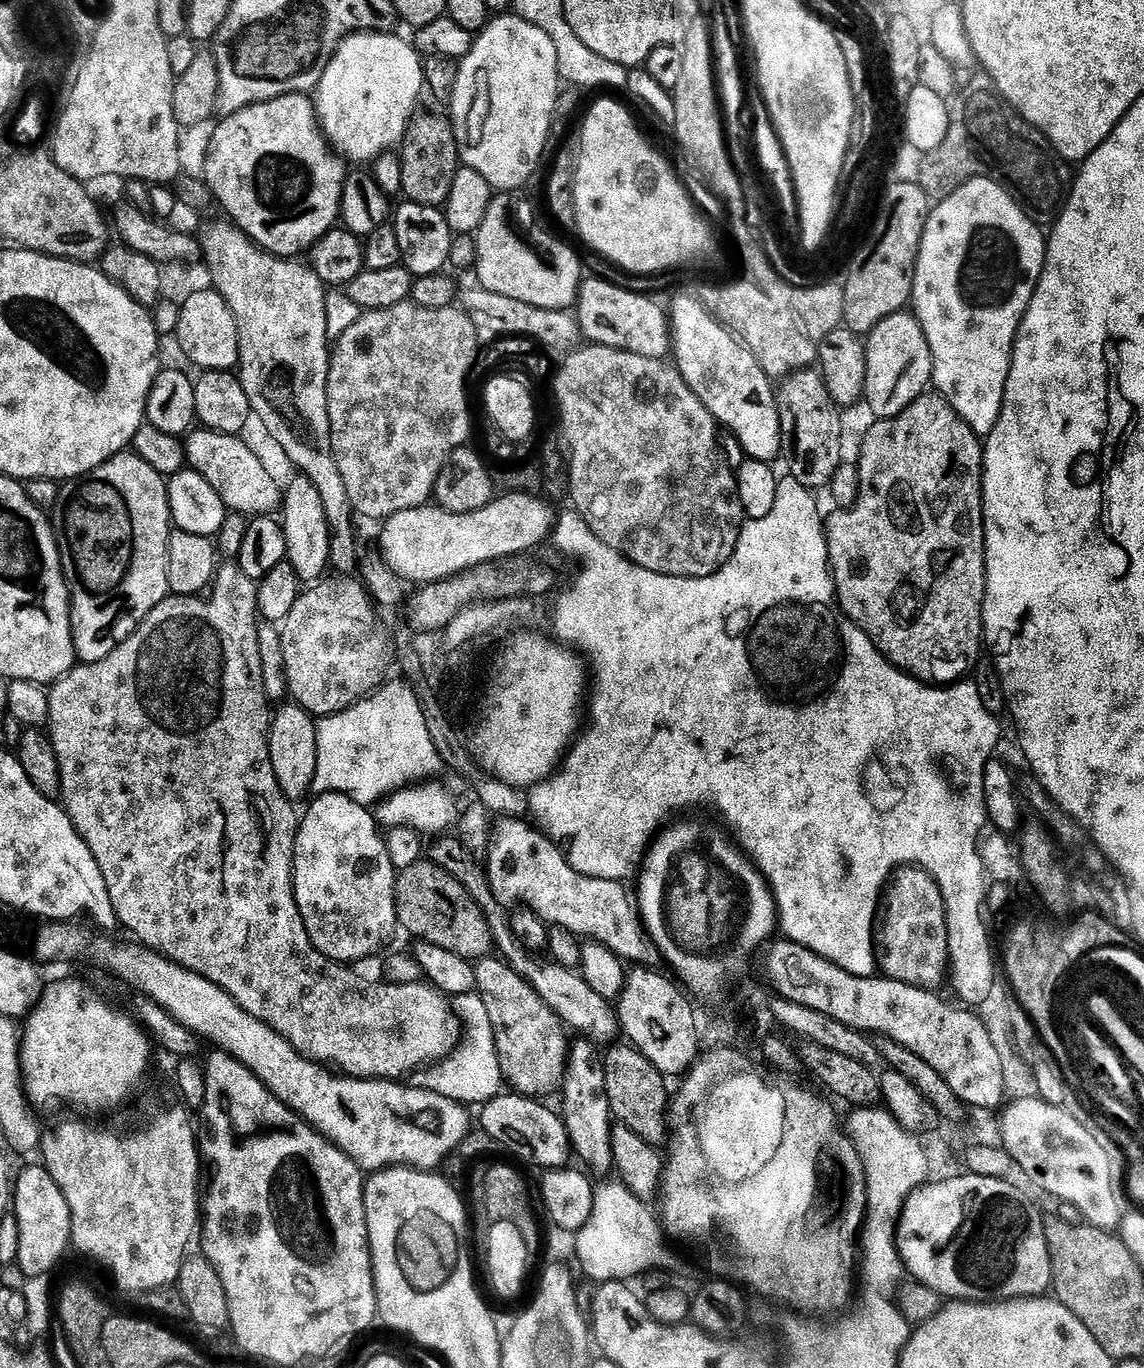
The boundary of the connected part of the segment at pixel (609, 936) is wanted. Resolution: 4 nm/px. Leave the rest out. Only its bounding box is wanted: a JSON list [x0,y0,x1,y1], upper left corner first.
[516,826,660,969]

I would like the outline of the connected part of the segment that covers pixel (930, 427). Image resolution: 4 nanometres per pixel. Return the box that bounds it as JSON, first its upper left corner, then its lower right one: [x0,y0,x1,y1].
[826,394,986,686]

